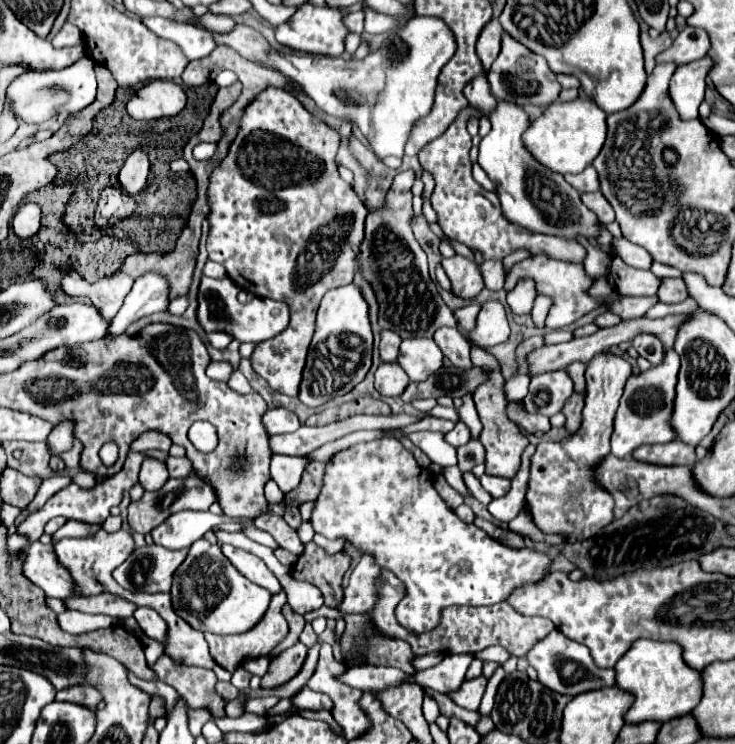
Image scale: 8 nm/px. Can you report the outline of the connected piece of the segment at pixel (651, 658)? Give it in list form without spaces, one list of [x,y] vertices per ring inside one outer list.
[[[639,639],[633,649],[623,655],[615,665],[615,683],[623,691],[631,691],[635,697],[633,705],[625,713],[625,723],[637,725],[643,721],[671,721],[683,717],[701,699],[699,691],[699,671],[685,665],[681,657],[681,647],[677,643]]]

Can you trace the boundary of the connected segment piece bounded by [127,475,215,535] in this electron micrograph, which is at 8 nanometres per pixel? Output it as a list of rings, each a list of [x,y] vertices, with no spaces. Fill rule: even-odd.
[[[191,475],[187,479],[167,479],[167,483],[159,491],[145,491],[139,501],[129,503],[127,521],[133,531],[147,535],[151,529],[155,529],[159,523],[163,523],[169,515],[179,513],[183,509],[207,511],[213,501],[215,501],[215,493],[197,475]]]

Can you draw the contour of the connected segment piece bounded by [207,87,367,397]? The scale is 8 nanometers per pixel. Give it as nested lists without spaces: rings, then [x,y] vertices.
[[[267,87],[263,89],[257,97],[253,97],[253,101],[245,107],[243,117],[239,119],[239,131],[233,139],[233,143],[229,145],[229,153],[227,157],[215,167],[215,171],[209,177],[209,187],[207,187],[207,203],[209,203],[209,237],[207,237],[207,251],[209,251],[209,259],[215,263],[221,263],[229,275],[229,279],[233,279],[239,287],[245,287],[249,293],[259,295],[259,297],[269,297],[269,299],[277,299],[277,301],[285,301],[291,309],[291,321],[289,327],[285,331],[281,331],[277,337],[263,341],[257,345],[255,355],[251,355],[251,365],[255,369],[255,373],[259,373],[263,379],[267,379],[267,383],[283,393],[283,395],[291,395],[295,397],[299,391],[299,379],[301,379],[301,371],[305,367],[305,357],[307,357],[307,349],[315,331],[315,313],[319,307],[321,297],[335,287],[341,285],[349,285],[353,281],[355,275],[355,255],[359,255],[359,243],[363,241],[363,223],[367,217],[367,207],[363,205],[363,201],[357,197],[357,193],[353,191],[353,187],[349,183],[345,183],[339,177],[337,171],[337,163],[335,163],[335,155],[339,149],[339,133],[335,129],[331,129],[329,125],[325,125],[321,119],[313,117],[293,95],[289,95],[283,89],[277,87]]]

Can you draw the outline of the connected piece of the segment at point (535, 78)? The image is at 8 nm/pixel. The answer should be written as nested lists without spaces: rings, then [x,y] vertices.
[[[507,33],[501,41],[501,53],[493,61],[491,69],[487,71],[487,81],[491,85],[493,95],[499,101],[509,101],[517,105],[551,105],[559,99],[561,85],[555,81],[555,73],[547,67],[545,59],[541,55],[535,55],[527,47],[523,47],[519,41],[511,39]]]

